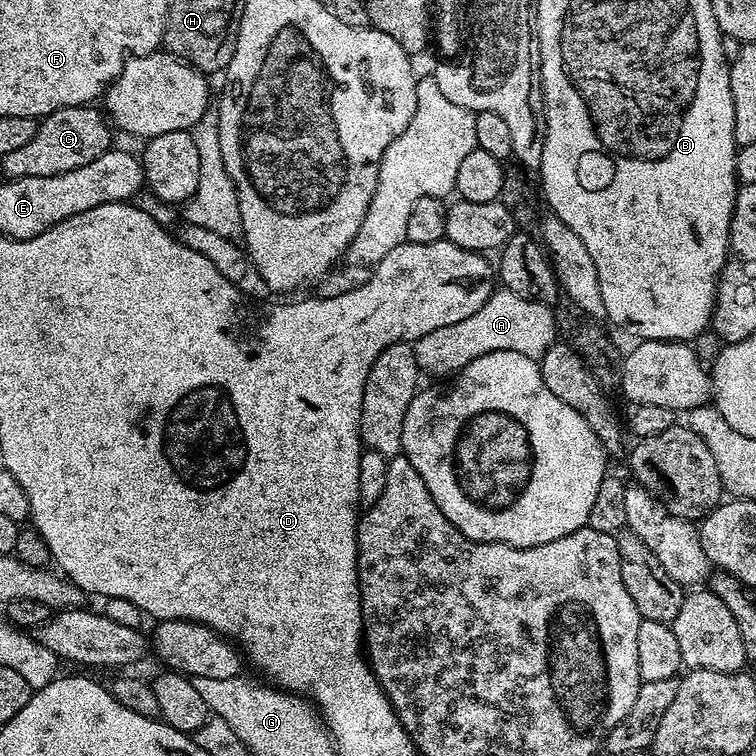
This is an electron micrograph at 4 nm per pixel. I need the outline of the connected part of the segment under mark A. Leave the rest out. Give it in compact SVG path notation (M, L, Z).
M505 288L495 289L474 314L451 326L430 331L413 343L417 366L423 373L445 374L446 366L455 369L468 364L484 353L506 349L522 353L532 360L539 360L557 341L558 329L553 309L533 297L514 294Z

